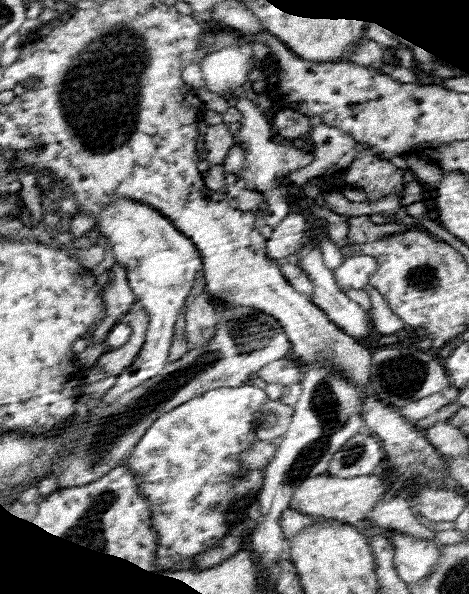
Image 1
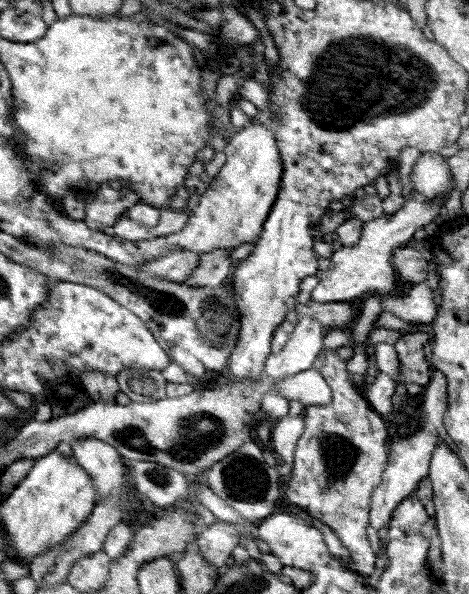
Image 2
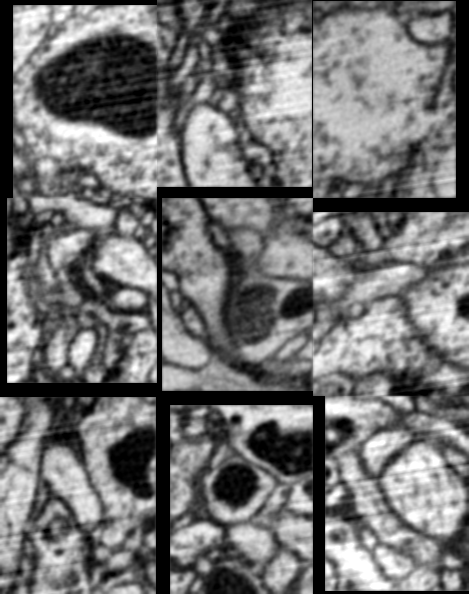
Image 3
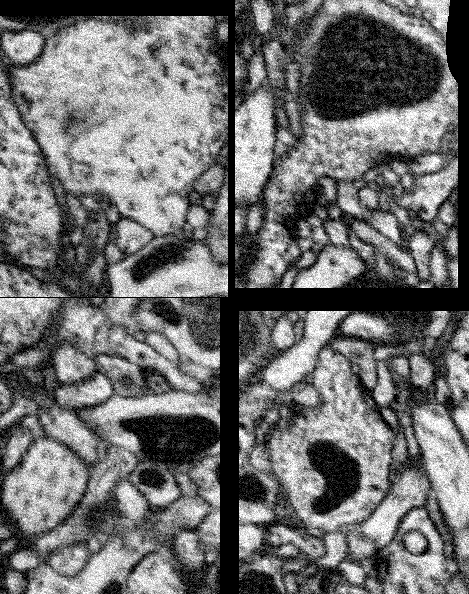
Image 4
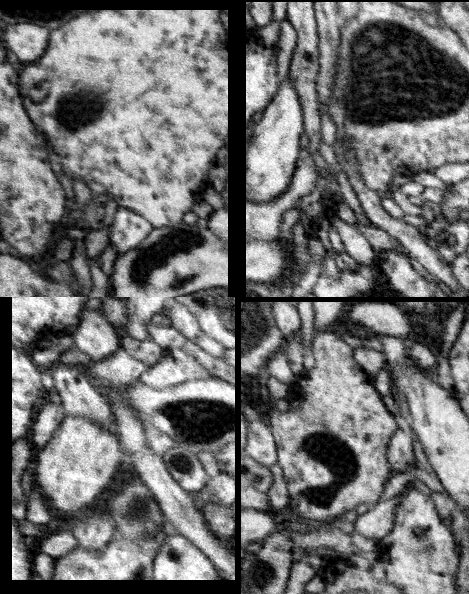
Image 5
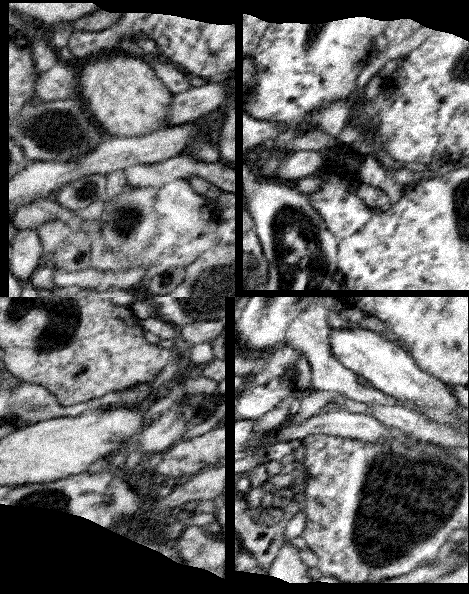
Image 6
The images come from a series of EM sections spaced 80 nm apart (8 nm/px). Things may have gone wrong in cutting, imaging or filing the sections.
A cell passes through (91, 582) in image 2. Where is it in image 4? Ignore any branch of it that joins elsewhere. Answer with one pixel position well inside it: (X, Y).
(70, 561)

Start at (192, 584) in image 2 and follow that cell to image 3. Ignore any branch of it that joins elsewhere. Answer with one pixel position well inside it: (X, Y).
(280, 572)

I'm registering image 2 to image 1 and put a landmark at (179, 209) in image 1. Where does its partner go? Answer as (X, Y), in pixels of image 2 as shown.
(285, 206)

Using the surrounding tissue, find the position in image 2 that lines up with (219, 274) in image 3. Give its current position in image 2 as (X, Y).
(254, 280)

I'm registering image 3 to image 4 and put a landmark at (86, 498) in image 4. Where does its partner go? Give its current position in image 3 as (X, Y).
(378, 493)

